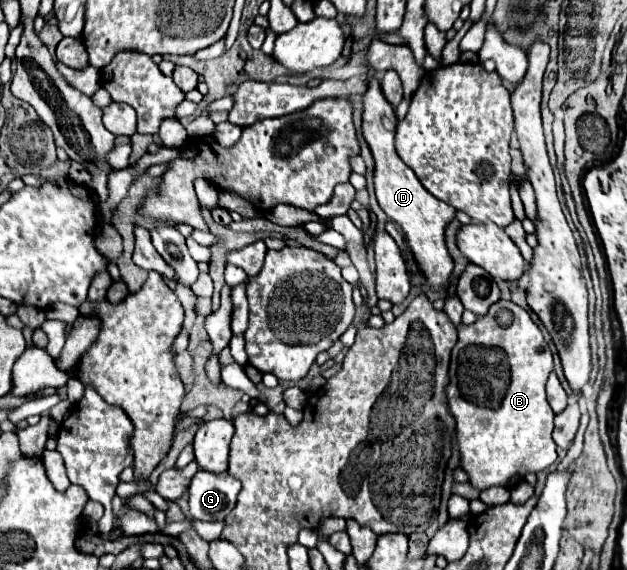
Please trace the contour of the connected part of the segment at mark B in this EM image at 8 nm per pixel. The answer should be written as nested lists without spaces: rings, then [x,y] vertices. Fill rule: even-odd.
[[[498,300],[488,314],[480,316],[474,324],[462,324],[458,328],[458,342],[452,348],[450,360],[450,384],[446,386],[448,410],[456,420],[456,438],[460,450],[460,466],[468,474],[468,482],[476,490],[492,486],[514,488],[524,480],[528,472],[542,472],[550,468],[558,454],[552,440],[554,410],[546,400],[546,380],[552,372],[552,352],[534,324],[530,314],[510,300]]]

